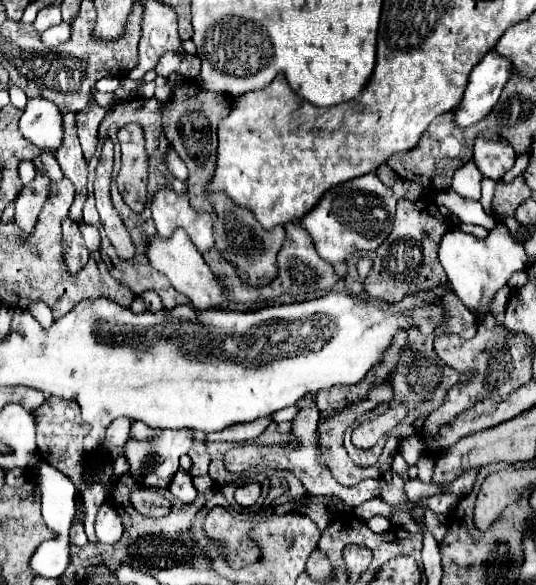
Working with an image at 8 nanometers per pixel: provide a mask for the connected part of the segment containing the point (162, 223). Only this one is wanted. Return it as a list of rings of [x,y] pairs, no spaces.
[[[172,188],[158,190],[152,198],[152,218],[160,236],[168,238],[176,226],[184,228],[200,252],[214,246],[212,218],[204,210],[190,206],[188,194],[176,194]]]

